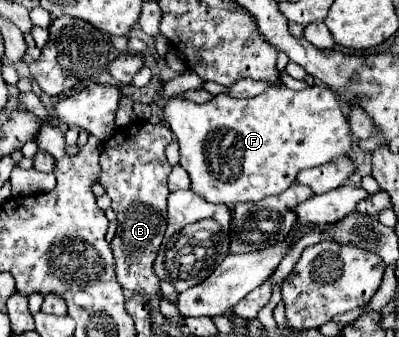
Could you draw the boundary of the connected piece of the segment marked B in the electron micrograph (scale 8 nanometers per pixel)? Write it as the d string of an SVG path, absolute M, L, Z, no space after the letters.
M136 120L126 128L118 128L110 140L104 142L100 154L100 184L112 198L112 210L118 218L116 236L110 242L116 278L124 290L140 292L146 298L160 296L160 278L154 272L154 260L164 236L166 198L170 194L166 178L172 166L166 160L164 148L172 140L172 132L164 124Z

